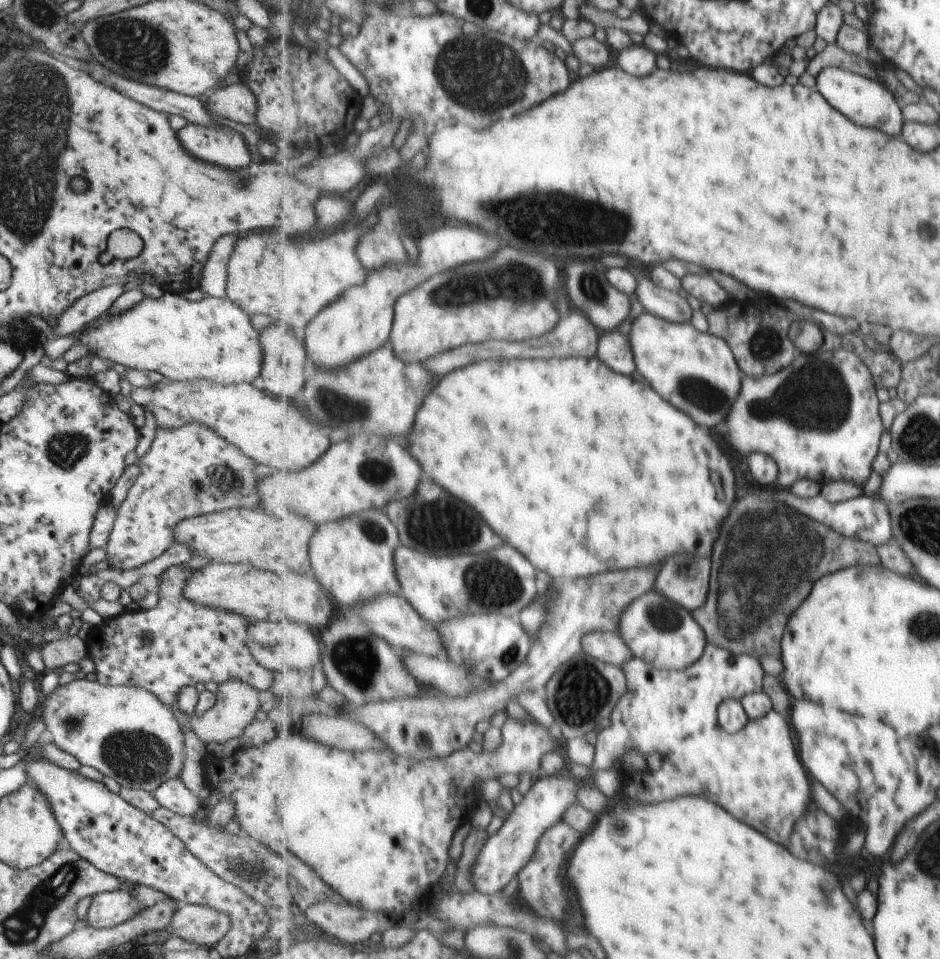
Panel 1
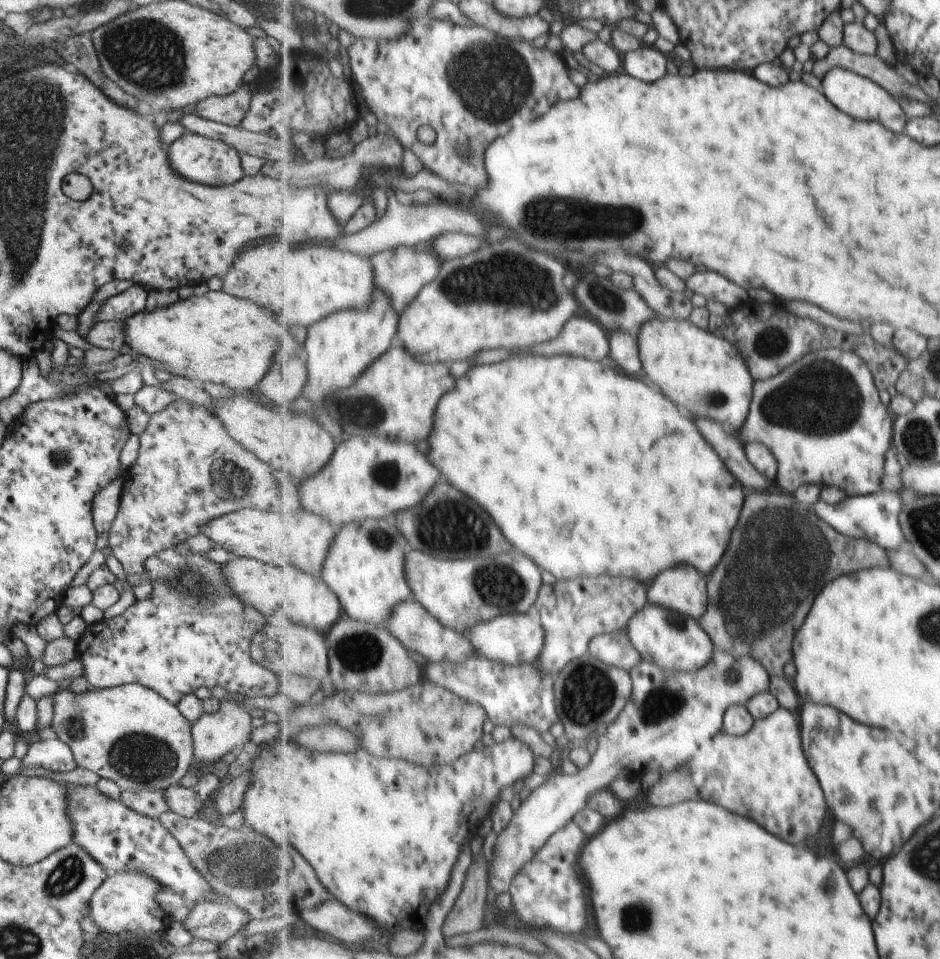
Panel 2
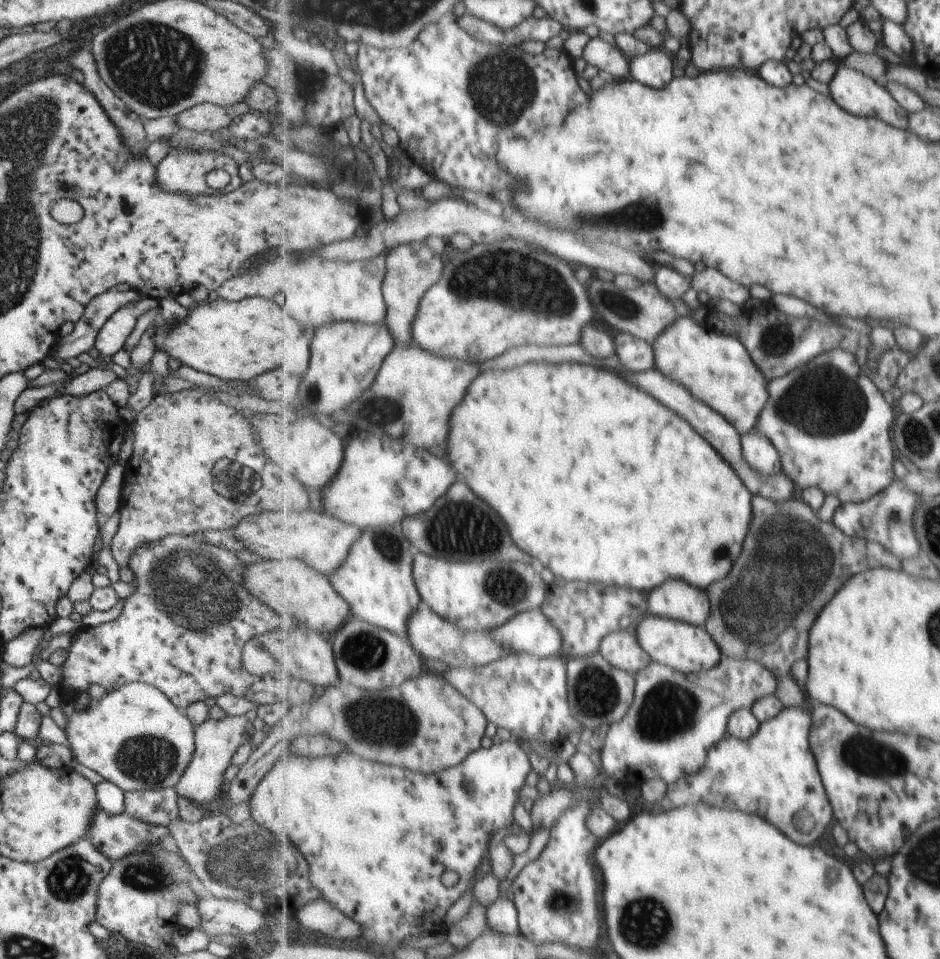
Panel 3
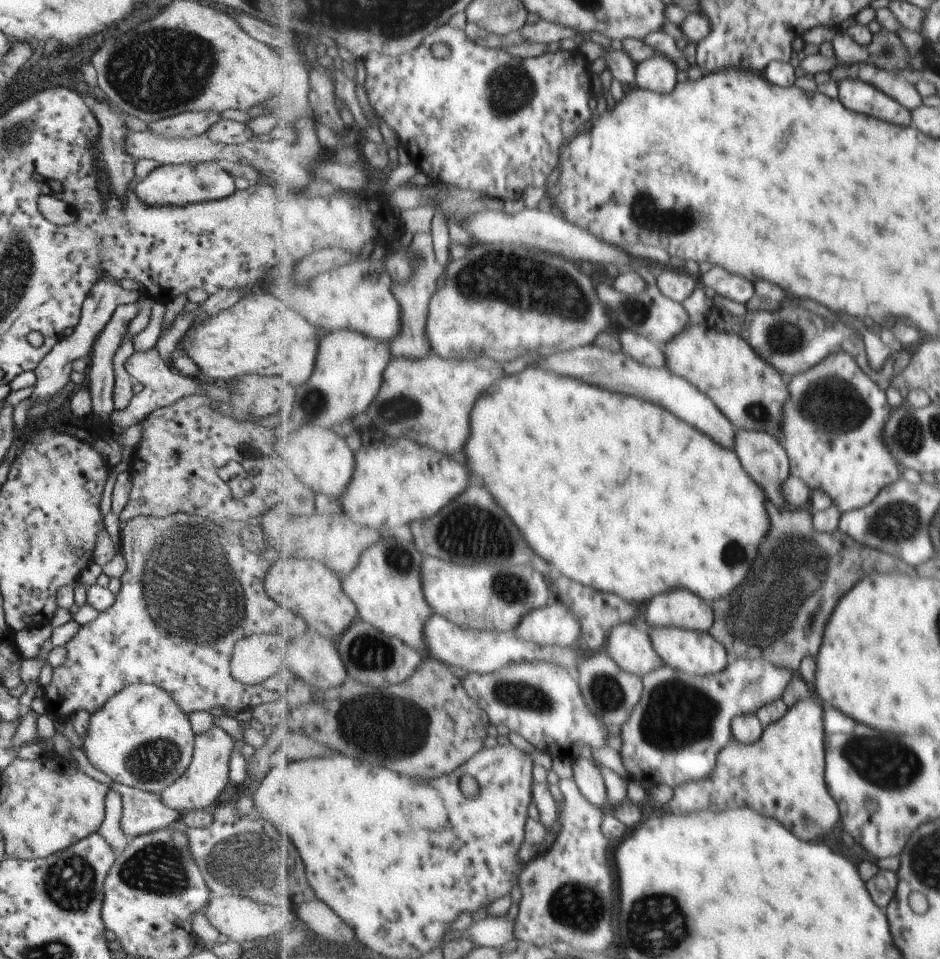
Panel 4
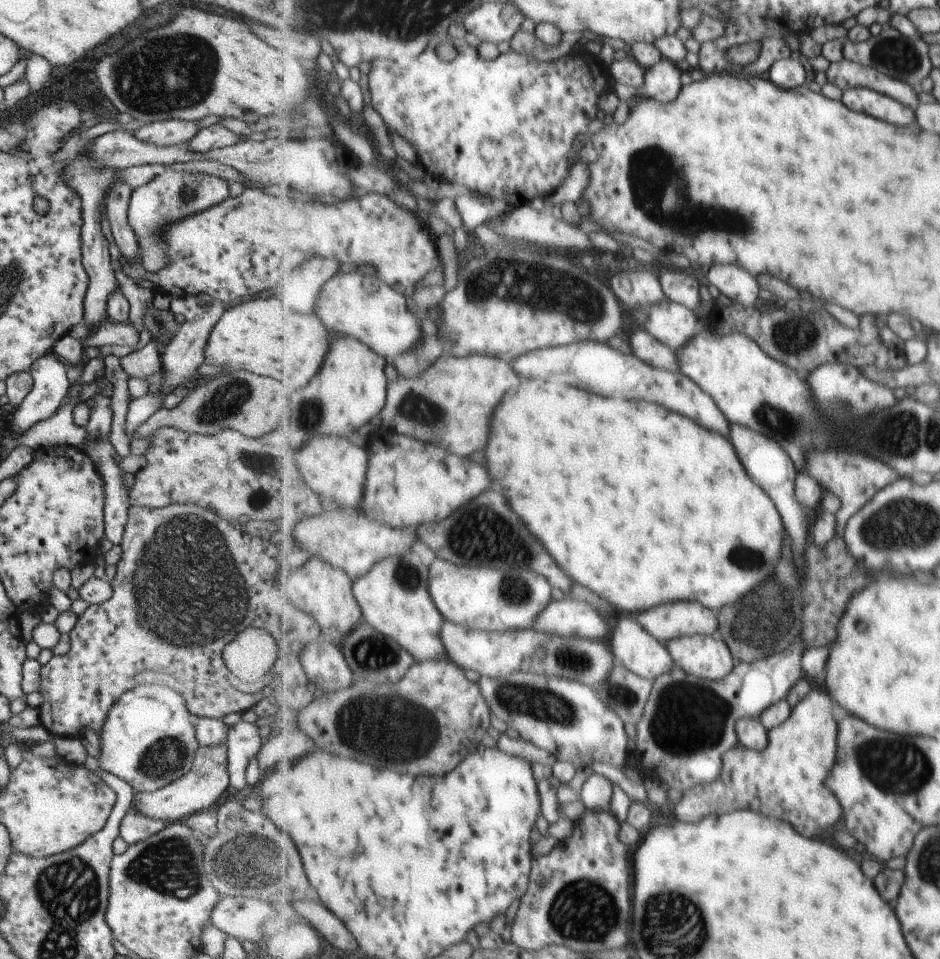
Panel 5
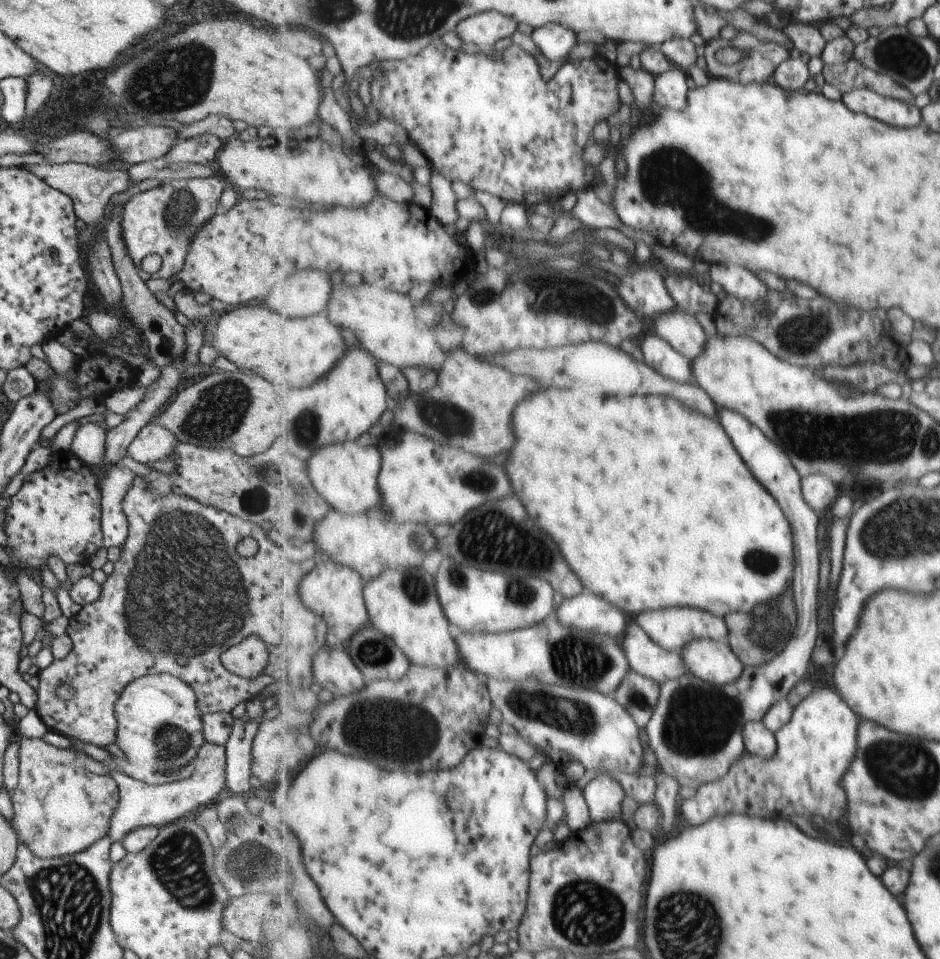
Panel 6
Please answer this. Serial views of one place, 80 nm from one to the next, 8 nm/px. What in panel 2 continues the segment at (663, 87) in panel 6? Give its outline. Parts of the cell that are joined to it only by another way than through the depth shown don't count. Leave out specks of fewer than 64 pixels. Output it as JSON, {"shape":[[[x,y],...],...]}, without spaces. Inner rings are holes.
{"shape":[[[643,44],[639,50],[628,52],[622,66],[626,73],[639,80],[645,78],[645,82],[655,82],[667,74],[667,58],[652,44]]]}

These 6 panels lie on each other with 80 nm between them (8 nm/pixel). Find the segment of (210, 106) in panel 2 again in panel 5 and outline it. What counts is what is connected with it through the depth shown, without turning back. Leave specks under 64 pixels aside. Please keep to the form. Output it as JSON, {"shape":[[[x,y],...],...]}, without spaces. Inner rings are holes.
{"shape":[[[173,118],[140,125],[133,134],[143,142],[157,146],[171,146],[190,141],[198,130],[197,121]]]}

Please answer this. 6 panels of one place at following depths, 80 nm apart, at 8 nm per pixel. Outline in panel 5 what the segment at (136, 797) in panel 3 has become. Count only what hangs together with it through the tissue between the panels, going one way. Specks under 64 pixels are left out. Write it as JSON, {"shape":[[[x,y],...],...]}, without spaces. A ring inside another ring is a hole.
{"shape":[[[130,804],[119,824],[118,836],[127,846],[131,846],[131,844],[137,844],[137,842],[143,842],[143,840],[155,836],[166,826],[167,820],[161,822],[161,820],[143,816],[137,810],[133,810],[133,804]]]}

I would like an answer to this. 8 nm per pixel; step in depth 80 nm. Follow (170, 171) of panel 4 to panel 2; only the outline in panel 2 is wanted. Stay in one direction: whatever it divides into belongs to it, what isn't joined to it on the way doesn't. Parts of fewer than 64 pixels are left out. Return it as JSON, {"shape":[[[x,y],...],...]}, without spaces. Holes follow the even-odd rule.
{"shape":[[[197,133],[179,135],[166,150],[168,161],[182,177],[206,185],[228,185],[243,176],[239,153],[231,145]]]}

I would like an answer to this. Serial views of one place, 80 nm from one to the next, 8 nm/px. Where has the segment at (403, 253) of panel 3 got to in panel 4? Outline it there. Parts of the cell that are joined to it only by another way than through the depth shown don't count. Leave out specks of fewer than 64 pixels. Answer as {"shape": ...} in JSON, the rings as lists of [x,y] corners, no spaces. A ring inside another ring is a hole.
{"shape":[[[417,233],[413,235],[413,244],[410,248],[420,257],[420,267],[416,270],[414,277],[408,281],[392,282],[392,291],[395,298],[401,305],[401,332],[392,340],[390,348],[395,357],[405,355],[408,357],[422,357],[432,352],[432,348],[427,338],[425,329],[429,314],[431,297],[438,291],[437,284],[441,281],[446,272],[437,258],[435,258],[435,248],[433,248],[433,236],[431,233]]]}

